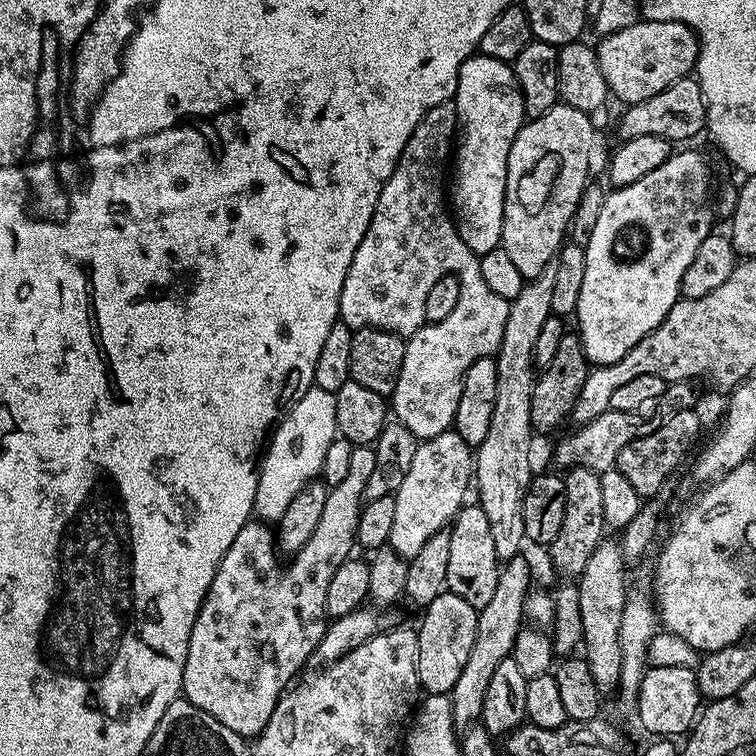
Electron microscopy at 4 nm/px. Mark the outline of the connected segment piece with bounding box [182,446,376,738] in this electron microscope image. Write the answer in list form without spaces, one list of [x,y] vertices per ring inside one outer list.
[[[372,446],[353,447],[346,479],[330,489],[326,510],[322,510],[322,519],[314,529],[314,534],[310,534],[310,542],[306,542],[302,550],[298,550],[289,559],[292,561],[285,568],[280,568],[281,557],[278,555],[273,529],[259,519],[249,520],[242,526],[242,530],[238,530],[238,538],[230,542],[230,550],[226,550],[214,574],[214,582],[210,582],[210,590],[202,602],[194,630],[190,634],[182,696],[198,706],[198,710],[206,710],[206,714],[218,718],[218,722],[234,730],[234,734],[245,738],[259,736],[260,731],[270,722],[274,706],[278,706],[281,696],[289,691],[290,685],[297,679],[295,676],[299,674],[300,667],[311,661],[313,650],[324,637],[324,629],[330,620],[326,610],[326,589],[330,586],[330,578],[334,578],[334,570],[349,560],[353,555],[352,548],[357,547],[358,518],[366,500],[366,482],[374,471],[375,452]]]

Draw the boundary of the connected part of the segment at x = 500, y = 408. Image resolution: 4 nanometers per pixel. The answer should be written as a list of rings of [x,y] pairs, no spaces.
[[[555,263],[547,264],[542,274],[531,277],[525,283],[522,294],[518,294],[518,298],[514,298],[508,305],[502,346],[494,357],[498,366],[498,398],[494,398],[490,430],[474,452],[474,488],[480,491],[478,503],[482,510],[486,510],[486,518],[490,522],[494,554],[498,554],[502,562],[511,556],[521,555],[520,547],[525,547],[526,544],[522,502],[526,498],[528,483],[534,475],[532,464],[528,461],[532,456],[532,436],[534,437],[530,422],[530,398],[534,394],[534,382],[538,375],[534,367],[534,342],[542,331],[546,318],[552,315],[550,297],[554,291],[555,269]]]

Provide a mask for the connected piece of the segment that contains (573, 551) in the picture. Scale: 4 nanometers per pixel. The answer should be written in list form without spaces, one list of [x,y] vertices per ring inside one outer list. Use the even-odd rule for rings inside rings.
[[[569,468],[564,476],[566,486],[566,518],[562,518],[562,530],[558,530],[558,538],[547,545],[546,552],[552,564],[564,576],[579,578],[582,570],[586,570],[586,562],[590,562],[590,554],[600,541],[605,539],[606,525],[602,514],[602,482],[600,473],[588,468]]]

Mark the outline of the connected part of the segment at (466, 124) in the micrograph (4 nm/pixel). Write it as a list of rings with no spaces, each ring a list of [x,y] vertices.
[[[473,54],[470,58],[466,58],[466,62],[462,62],[462,70],[458,70],[458,86],[456,87],[456,95],[454,97],[456,106],[456,118],[458,121],[458,143],[454,148],[454,168],[456,164],[456,173],[450,176],[450,212],[454,217],[456,233],[462,238],[462,242],[466,242],[466,246],[478,257],[485,256],[490,250],[501,247],[502,244],[502,226],[504,225],[504,199],[506,198],[506,170],[508,169],[508,159],[510,158],[510,146],[514,146],[514,138],[519,134],[520,129],[526,123],[524,114],[524,103],[522,102],[522,90],[516,81],[516,73],[513,65],[507,60],[499,60],[498,58],[490,58]]]

